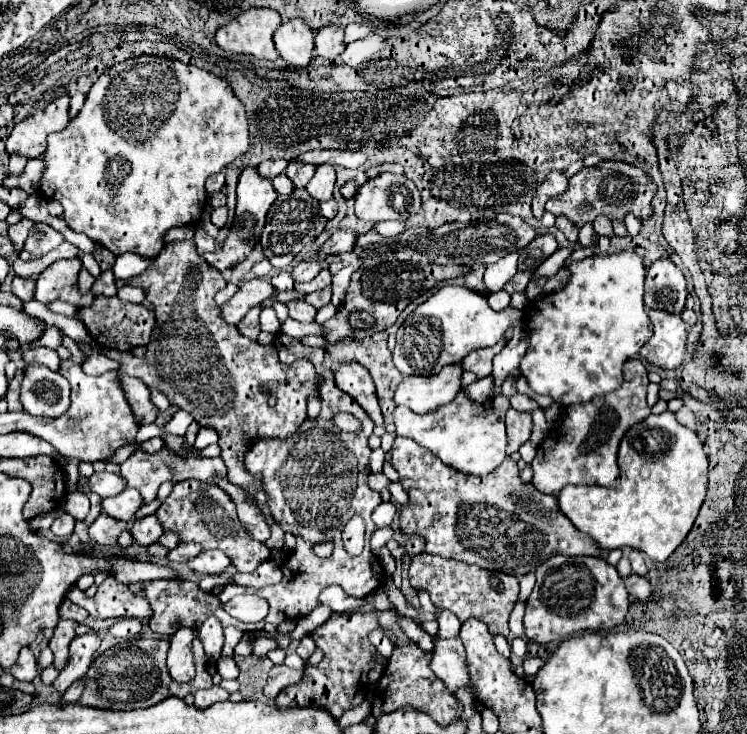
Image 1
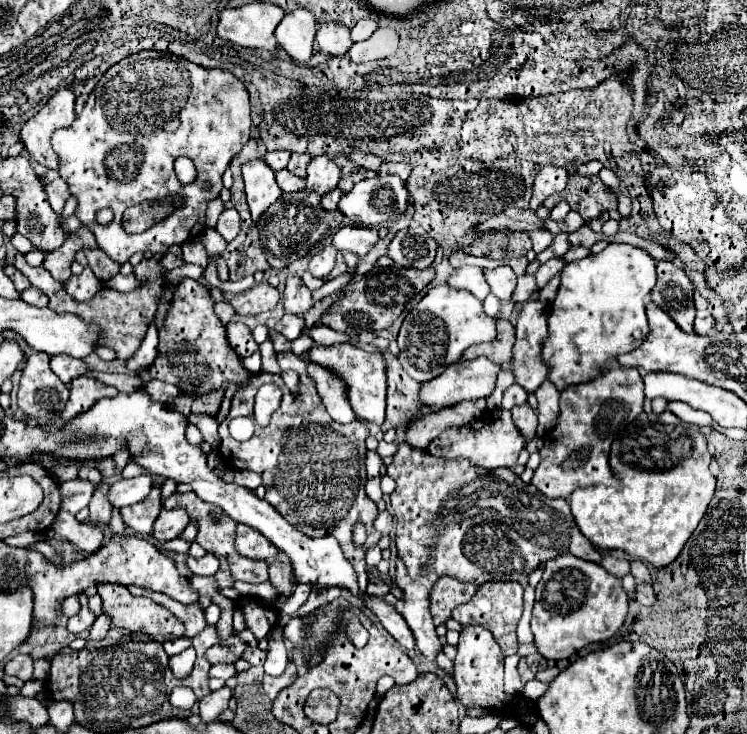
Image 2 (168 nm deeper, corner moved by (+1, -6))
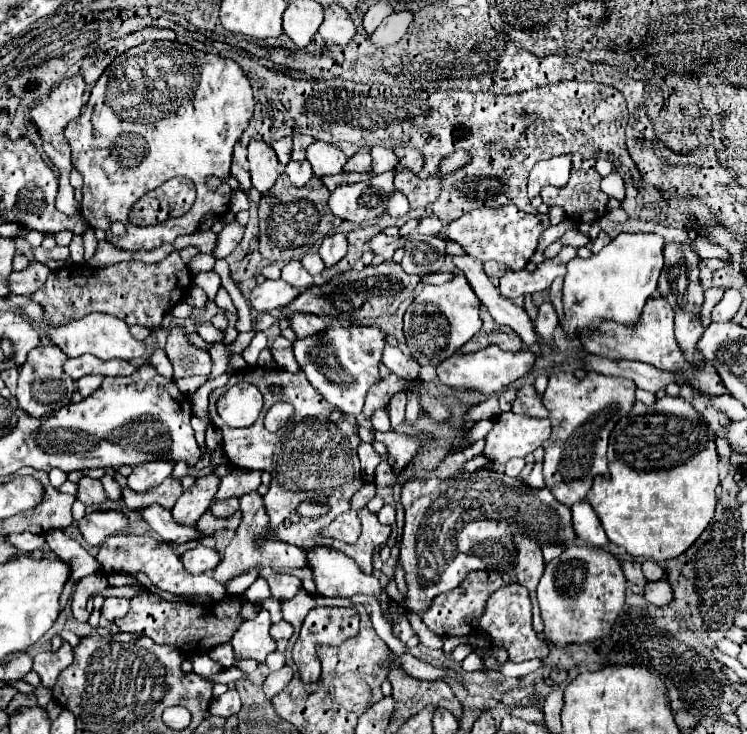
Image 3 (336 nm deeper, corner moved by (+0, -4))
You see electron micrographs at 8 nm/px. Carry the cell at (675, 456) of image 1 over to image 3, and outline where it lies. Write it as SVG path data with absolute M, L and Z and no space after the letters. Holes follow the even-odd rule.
M671 395L657 399L651 407L635 401L633 409L625 417L621 417L611 431L607 459L609 477L597 475L593 479L593 489L589 491L587 501L599 515L609 541L625 547L633 557L651 559L657 563L675 559L685 553L685 549L689 549L689 545L697 541L697 537L713 519L717 505L715 489L719 485L715 433L693 409L693 405L685 397Z

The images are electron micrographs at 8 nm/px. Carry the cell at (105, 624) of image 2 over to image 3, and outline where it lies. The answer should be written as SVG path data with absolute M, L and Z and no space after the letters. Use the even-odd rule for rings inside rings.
M109 597L105 599L103 603L103 609L101 609L101 615L109 621L117 619L117 617L123 617L125 613L129 611L129 599L125 597Z

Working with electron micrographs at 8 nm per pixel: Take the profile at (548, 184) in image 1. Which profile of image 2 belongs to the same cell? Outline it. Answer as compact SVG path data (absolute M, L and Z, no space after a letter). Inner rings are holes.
M554 165L542 167L540 173L534 179L534 193L532 193L532 199L530 199L530 209L536 211L546 197L564 191L566 179L568 179L566 169L560 169L560 167L554 167Z

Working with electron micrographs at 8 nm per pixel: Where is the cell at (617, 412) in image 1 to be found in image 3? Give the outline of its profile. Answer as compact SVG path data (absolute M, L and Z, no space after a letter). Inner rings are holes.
M555 373L549 379L543 405L549 409L553 433L545 441L543 475L547 489L563 505L573 505L587 497L593 477L607 473L607 441L619 421L619 415L631 411L635 403L635 385L623 377L605 377L587 373L585 379L575 379L573 373Z

